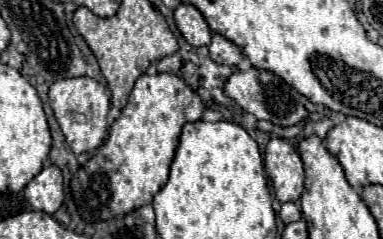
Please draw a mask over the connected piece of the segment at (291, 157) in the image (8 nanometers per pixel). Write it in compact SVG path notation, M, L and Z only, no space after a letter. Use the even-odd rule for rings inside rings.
M273 136L265 150L265 172L269 174L279 202L295 202L303 192L303 162L297 150L283 138Z

